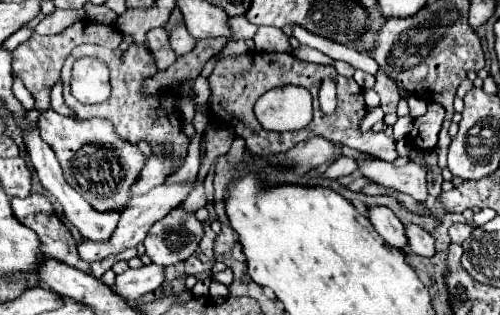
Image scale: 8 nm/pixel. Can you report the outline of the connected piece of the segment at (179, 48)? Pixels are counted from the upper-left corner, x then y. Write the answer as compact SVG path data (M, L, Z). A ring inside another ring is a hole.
M177 23L177 25L173 27L173 31L169 33L169 41L171 41L171 47L173 47L173 51L175 51L177 57L187 55L187 53L195 47L195 43L197 43L197 41L187 33L185 23Z

